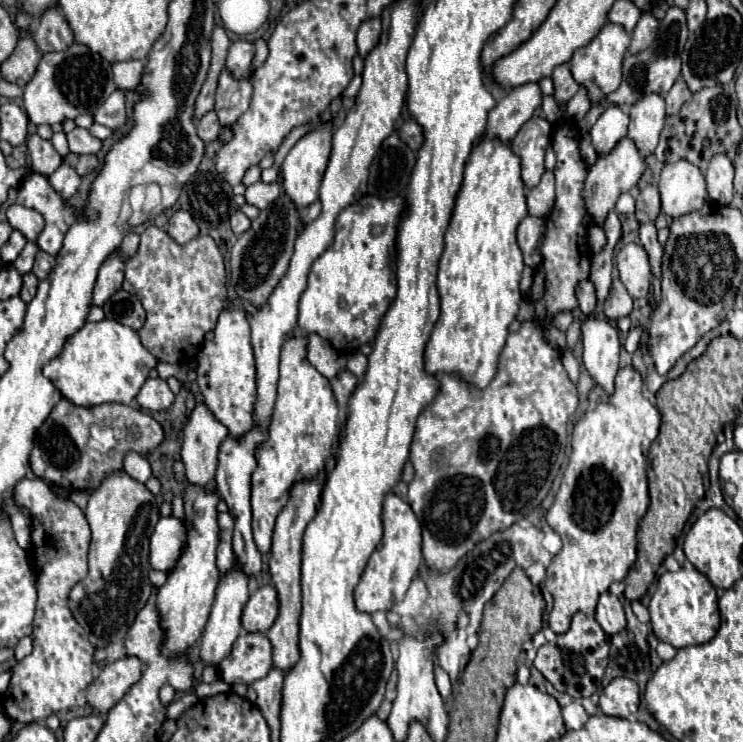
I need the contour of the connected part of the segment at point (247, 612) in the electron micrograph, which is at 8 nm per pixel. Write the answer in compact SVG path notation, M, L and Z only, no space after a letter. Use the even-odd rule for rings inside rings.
M274 586L258 588L244 606L242 626L248 632L268 632L278 618L278 592Z

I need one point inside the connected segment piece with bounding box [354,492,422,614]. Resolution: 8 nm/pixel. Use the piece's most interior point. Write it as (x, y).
(396, 561)

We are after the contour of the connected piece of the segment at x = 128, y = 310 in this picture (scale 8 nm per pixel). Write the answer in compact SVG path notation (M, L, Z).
M118 290L104 304L104 312L106 312L108 320L116 320L124 326L130 326L132 330L140 330L146 320L146 312L144 312L140 300L132 294L128 294L126 290Z

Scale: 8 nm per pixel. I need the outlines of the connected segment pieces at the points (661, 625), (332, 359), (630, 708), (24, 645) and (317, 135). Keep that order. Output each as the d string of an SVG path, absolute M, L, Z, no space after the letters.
M680 568L678 572L664 572L658 580L658 588L650 600L650 624L658 640L672 644L674 648L704 644L714 638L720 626L718 598L710 580L698 570Z
M308 334L306 358L326 378L334 378L344 366L338 352L334 352L334 348L330 348L330 344L322 340L318 334Z
M614 678L602 692L600 692L600 710L606 716L628 718L638 710L640 692L638 684L630 678Z
M24 636L16 646L16 660L22 660L24 656L28 656L32 652L32 646L34 646L34 640L30 636Z
M318 122L310 134L296 142L296 146L288 152L286 160L282 162L282 188L286 196L294 202L298 210L308 208L318 198L318 188L322 182L322 172L326 170L326 160L330 158L330 136L334 134L334 124Z

